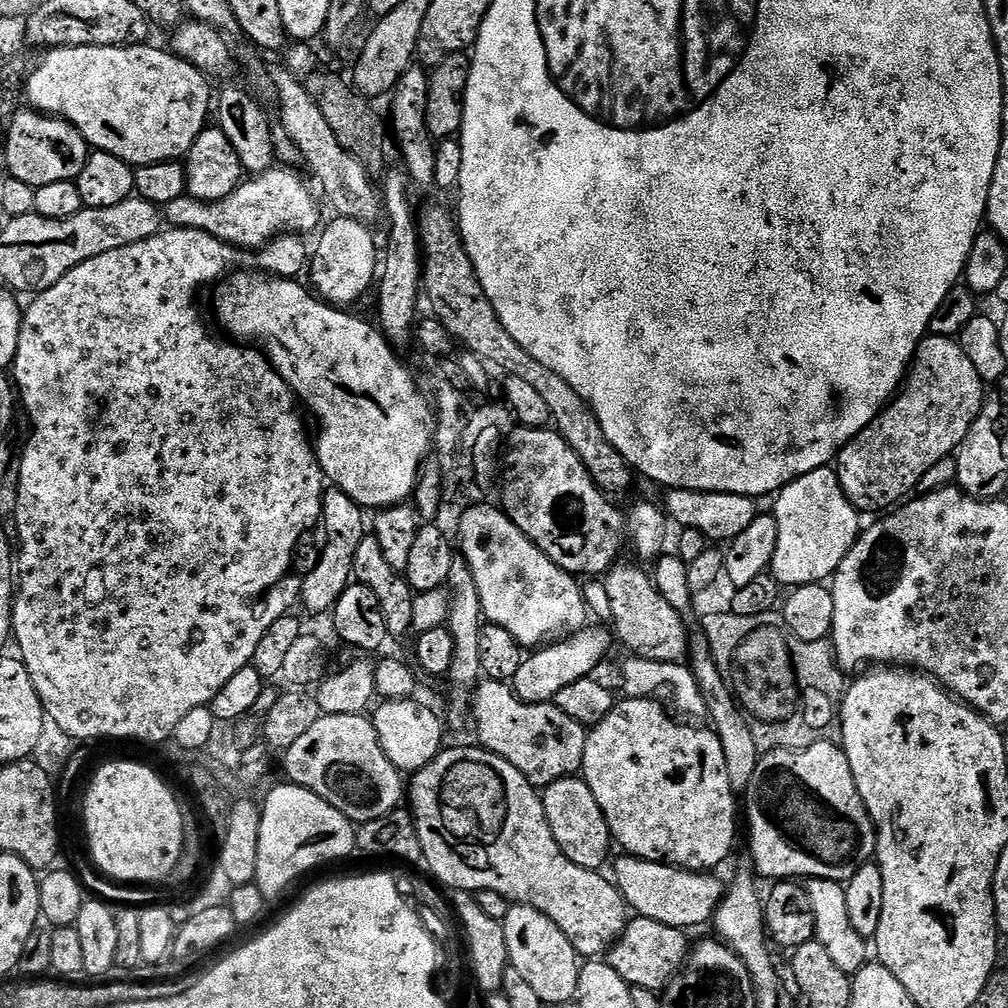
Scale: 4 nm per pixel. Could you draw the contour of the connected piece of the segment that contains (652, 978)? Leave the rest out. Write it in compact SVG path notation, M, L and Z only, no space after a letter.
M645 916L629 919L623 936L612 945L607 953L607 963L633 988L645 988L659 993L668 987L685 967L690 955L689 933L683 928L662 926Z

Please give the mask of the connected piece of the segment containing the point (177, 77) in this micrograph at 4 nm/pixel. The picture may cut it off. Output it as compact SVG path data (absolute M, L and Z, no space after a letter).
M147 43L113 48L82 45L45 51L44 61L31 69L26 80L28 100L32 103L29 105L37 112L67 120L93 149L114 154L127 164L139 166L163 160L179 161L187 157L209 123L208 111L211 113L214 108L214 90L212 94L209 77L188 60L168 50L163 52L160 48L148 47Z

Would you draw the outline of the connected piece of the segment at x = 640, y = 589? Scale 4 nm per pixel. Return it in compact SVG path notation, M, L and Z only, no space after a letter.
M623 562L608 569L603 577L604 592L608 595L608 612L612 615L614 636L629 648L633 657L657 660L663 664L683 661L690 652L690 635L684 626L685 617L656 589L655 579L640 568L627 568Z

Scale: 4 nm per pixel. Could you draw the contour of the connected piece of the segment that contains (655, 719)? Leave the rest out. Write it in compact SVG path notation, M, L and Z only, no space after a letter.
M628 698L625 699L625 704L617 703L615 707L613 707L612 713L606 717L602 721L602 723L595 725L588 732L588 741L586 742L586 750L584 751L584 767L582 769L582 778L586 783L590 786L590 790L594 790L594 798L598 798L598 806L602 806L602 810L604 811L604 816L608 820L608 829L611 830L615 843L617 845L621 844L623 851L630 856L636 856L639 860L653 860L654 862L658 862L659 864L675 864L677 868L690 868L693 870L716 870L716 867L719 866L720 863L723 862L724 859L727 858L728 855L732 852L732 843L736 840L736 812L738 816L738 800L736 800L732 795L734 795L734 789L732 787L732 783L730 782L730 774L726 774L726 754L722 750L722 742L720 741L719 736L716 735L715 731L709 730L704 726L693 726L688 722L680 722L684 724L675 724L674 721L671 720L673 717L669 715L667 711L659 703L653 702L648 698Z

